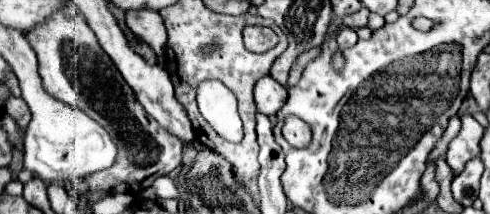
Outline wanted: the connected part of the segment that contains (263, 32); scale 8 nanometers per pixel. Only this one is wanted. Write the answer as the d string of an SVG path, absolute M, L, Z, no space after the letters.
M246 27L244 29L244 45L246 49L252 49L254 53L272 49L276 43L278 43L278 37L268 27Z

